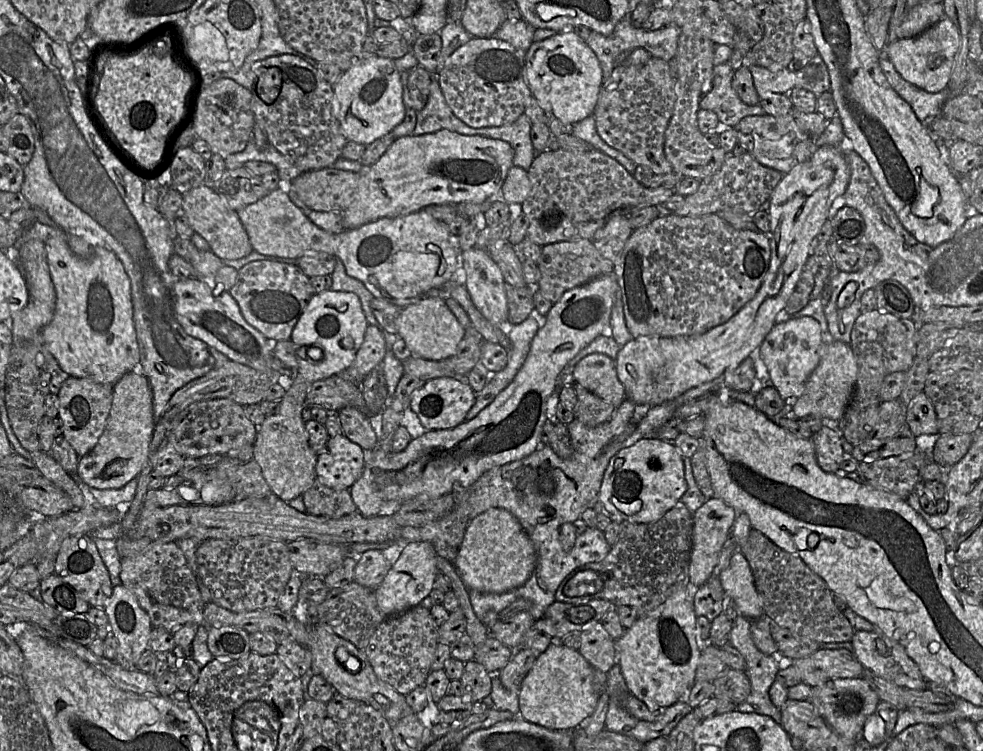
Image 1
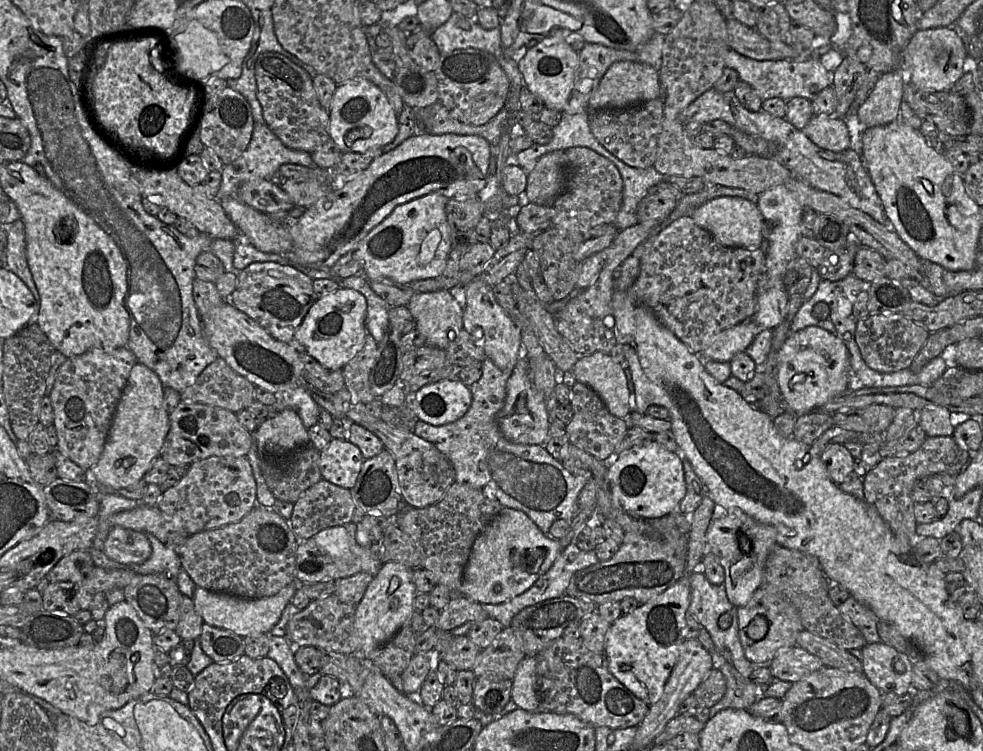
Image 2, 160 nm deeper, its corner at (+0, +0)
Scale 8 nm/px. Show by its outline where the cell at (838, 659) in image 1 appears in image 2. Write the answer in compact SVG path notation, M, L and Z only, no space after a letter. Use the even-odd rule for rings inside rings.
M792 646L780 651L768 668L774 679L795 683L823 667L817 656L804 648Z

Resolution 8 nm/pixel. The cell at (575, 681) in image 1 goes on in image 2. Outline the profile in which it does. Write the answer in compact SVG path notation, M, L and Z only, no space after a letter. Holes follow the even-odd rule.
M526 656L520 662L513 678L511 700L528 712L540 710L536 656Z

